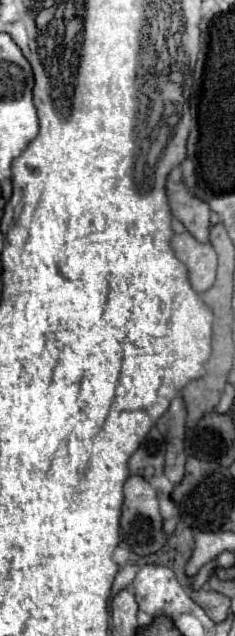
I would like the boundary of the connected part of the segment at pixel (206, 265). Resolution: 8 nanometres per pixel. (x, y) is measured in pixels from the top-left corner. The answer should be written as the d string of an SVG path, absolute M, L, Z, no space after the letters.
M189 232L177 234L173 240L173 250L177 258L187 266L189 270L189 282L197 292L207 292L217 274L217 252L215 248L207 242L201 244L197 242Z

